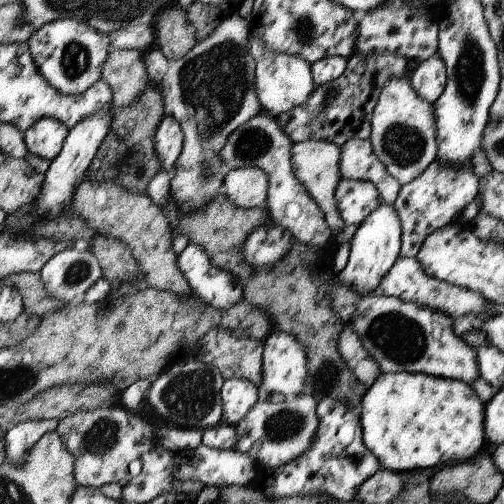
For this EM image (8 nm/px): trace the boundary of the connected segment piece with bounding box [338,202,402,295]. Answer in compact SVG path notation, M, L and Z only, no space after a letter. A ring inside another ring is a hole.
M379 202L379 206L359 225L356 234L349 240L350 258L346 268L339 272L339 280L352 285L363 295L374 290L378 291L382 278L399 258L401 233L401 221L396 210L390 204Z

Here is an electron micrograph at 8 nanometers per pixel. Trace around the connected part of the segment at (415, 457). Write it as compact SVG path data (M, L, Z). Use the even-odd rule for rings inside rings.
M381 373L366 390L357 411L364 432L364 445L378 458L381 469L416 475L438 464L462 463L489 448L484 433L486 404L468 383L423 373Z

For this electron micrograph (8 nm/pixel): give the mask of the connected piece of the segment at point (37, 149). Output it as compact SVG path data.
M43 117L23 133L23 138L27 150L47 164L60 154L68 135L69 129L62 122Z

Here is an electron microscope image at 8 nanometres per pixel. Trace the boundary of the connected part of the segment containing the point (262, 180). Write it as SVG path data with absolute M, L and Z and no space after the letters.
M257 167L231 169L225 179L224 195L238 207L256 209L267 200L268 178Z

